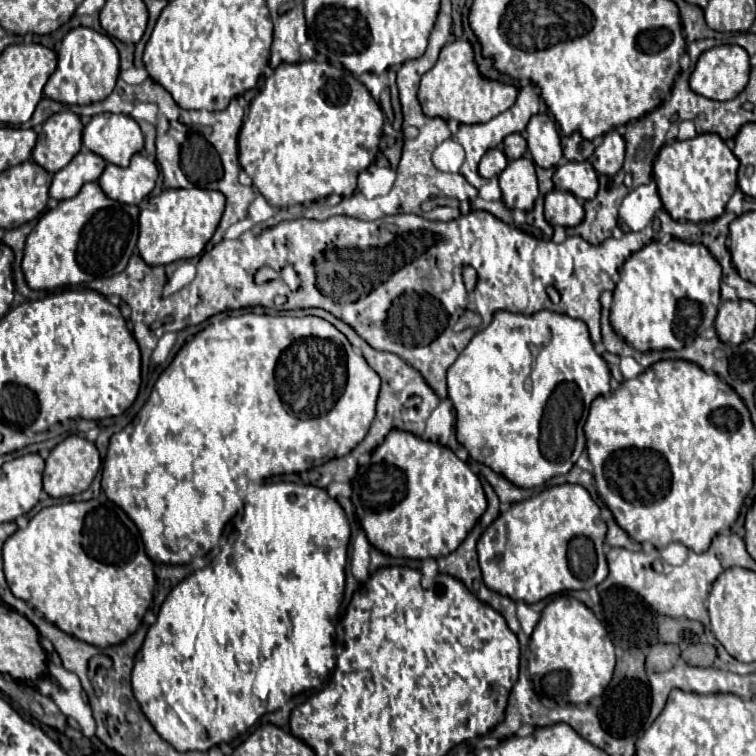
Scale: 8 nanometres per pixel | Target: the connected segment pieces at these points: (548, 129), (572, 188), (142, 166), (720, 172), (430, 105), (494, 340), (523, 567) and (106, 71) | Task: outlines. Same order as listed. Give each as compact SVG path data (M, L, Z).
M548 113L534 115L526 127L526 141L532 153L532 159L538 167L550 169L556 167L562 159L560 133L556 123Z
M568 161L554 171L554 185L588 201L598 193L598 175L590 161Z
M136 153L128 167L118 167L108 163L98 179L98 185L114 201L140 205L140 201L148 197L150 191L154 189L156 179L158 179L156 163Z
M702 133L688 141L672 141L664 145L654 161L654 181L662 207L672 219L688 219L692 223L714 221L726 211L726 203L736 191L738 159L716 133Z
M454 39L440 51L436 65L422 77L418 89L418 101L424 115L442 117L446 121L456 119L458 123L466 125L484 123L500 115L504 109L510 109L514 105L516 95L518 91L514 85L500 85L498 81L482 79L474 63L472 45L466 39Z
M498 311L494 315L492 323L472 337L468 347L458 355L458 359L448 369L448 397L450 397L450 401L456 409L456 437L458 437L458 443L468 449L468 453L474 461L490 467L492 471L496 471L502 477L506 477L508 481L512 481L516 487L524 487L524 489L542 485L550 477L564 475L572 469L572 465L578 461L580 453L586 447L584 423L586 423L586 417L588 417L588 407L596 397L608 395L608 393L610 393L610 369L608 369L606 361L600 355L596 355L596 351L592 347L592 341L590 341L590 335L588 335L586 323L580 321L580 319L572 319L568 315L554 313L554 311L538 311L534 315L514 315L514 313L508 313L508 311Z
M564 483L548 487L526 501L514 503L488 529L484 529L476 549L478 549L482 577L488 589L504 597L510 597L512 601L538 603L550 595L568 589L590 589L602 583L608 571L604 557L604 537L606 537L606 523L600 517L600 507L590 499L584 487Z
M90 27L72 29L58 47L58 67L44 85L44 95L70 105L90 105L106 99L118 77L118 51L108 35L102 35Z

